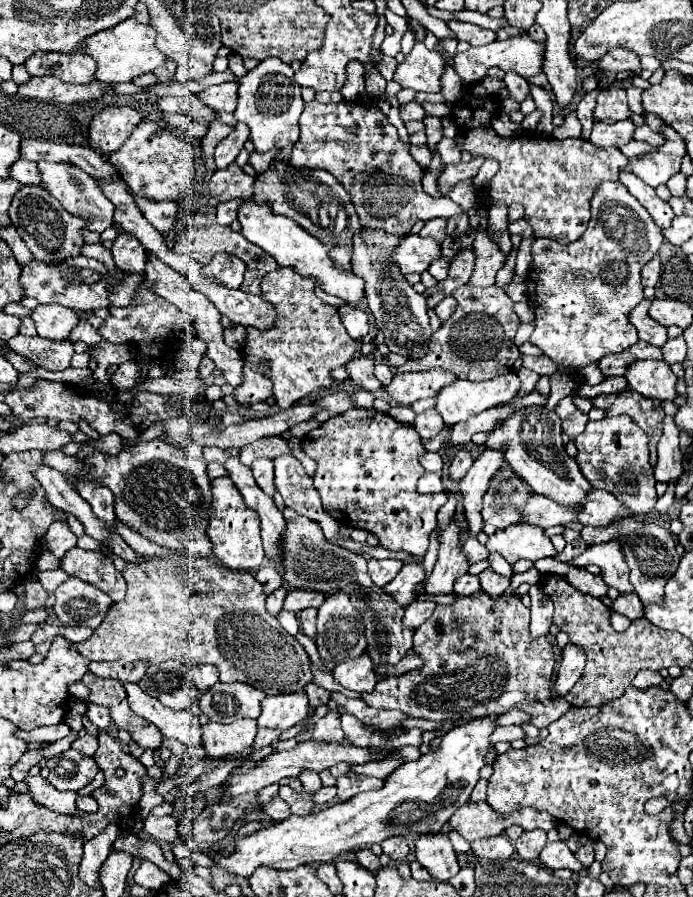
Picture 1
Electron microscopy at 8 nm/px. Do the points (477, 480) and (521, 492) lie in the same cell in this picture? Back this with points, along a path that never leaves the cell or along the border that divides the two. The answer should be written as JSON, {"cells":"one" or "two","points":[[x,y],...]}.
{"cells":"two","points":[[482,531],[482,499],[484,498],[486,491],[488,490],[489,482],[492,478],[492,475],[494,473],[497,473],[501,469],[502,465]]}

